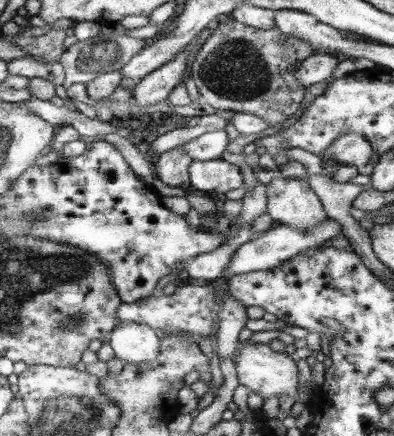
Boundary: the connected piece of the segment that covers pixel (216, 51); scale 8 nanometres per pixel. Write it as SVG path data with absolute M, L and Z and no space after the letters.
M230 19L216 24L194 61L192 77L206 105L219 112L252 114L274 127L292 117L304 99L304 86L296 72L312 56L312 46L304 38L282 33L276 26L261 30Z

